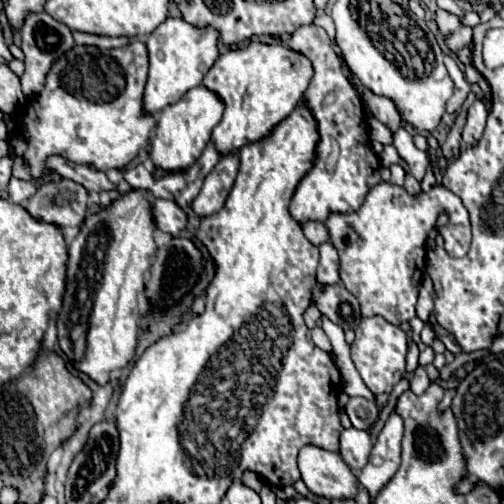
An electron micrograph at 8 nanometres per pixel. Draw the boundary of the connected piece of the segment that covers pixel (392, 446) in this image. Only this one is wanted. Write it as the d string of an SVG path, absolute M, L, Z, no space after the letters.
M390 413L388 421L384 423L374 443L366 467L358 473L358 481L368 491L370 501L374 501L376 493L392 479L396 469L400 467L402 433L404 433L402 417L398 413Z

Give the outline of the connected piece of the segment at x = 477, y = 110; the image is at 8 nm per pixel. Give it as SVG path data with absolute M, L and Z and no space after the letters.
M482 101L472 103L472 107L468 109L468 121L466 121L464 131L462 131L462 139L466 143L474 145L482 137L484 127L486 127L486 115L488 115L488 111L486 111Z

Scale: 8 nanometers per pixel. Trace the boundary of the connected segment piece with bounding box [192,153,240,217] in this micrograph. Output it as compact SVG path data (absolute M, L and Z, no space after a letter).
M228 153L204 179L198 197L192 201L192 209L198 217L208 217L224 207L224 201L232 189L232 181L236 179L238 173L238 165L240 165L238 153Z

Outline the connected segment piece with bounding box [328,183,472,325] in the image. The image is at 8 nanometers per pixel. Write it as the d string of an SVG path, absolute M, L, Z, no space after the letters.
M380 183L370 189L356 213L332 213L328 217L330 241L340 253L342 283L360 301L362 317L382 315L392 325L414 319L418 287L424 273L426 237L436 225L438 213L444 209L450 213L450 221L444 227L446 251L452 257L464 257L472 237L468 211L462 201L442 185L432 187L420 197L412 197L404 187Z

